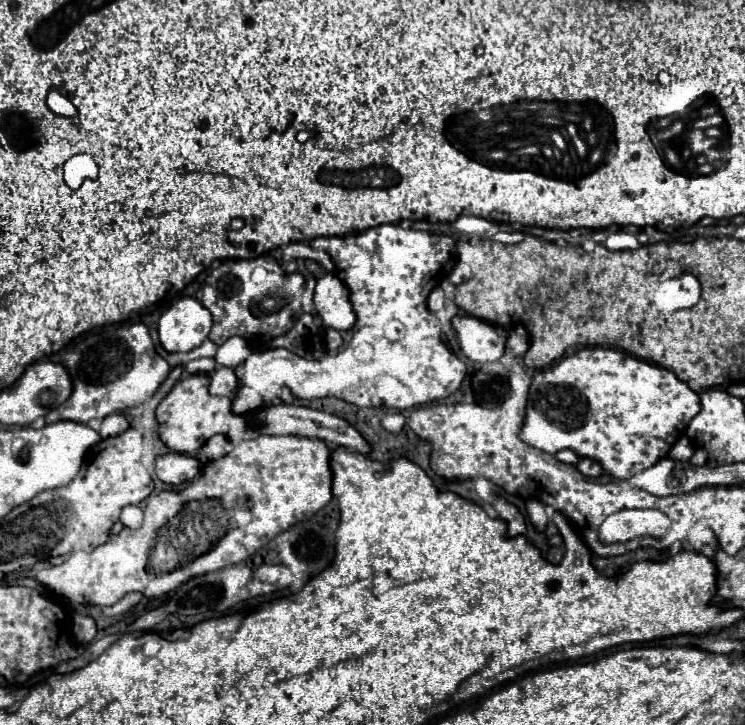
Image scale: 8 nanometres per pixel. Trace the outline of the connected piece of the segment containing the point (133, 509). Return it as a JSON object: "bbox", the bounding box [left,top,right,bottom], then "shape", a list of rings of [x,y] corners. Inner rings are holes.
{"bbox":[120,506,142,528],"shape":[[[126,506],[120,514],[120,522],[126,526],[126,528],[140,528],[142,524],[142,510],[138,506]]]}

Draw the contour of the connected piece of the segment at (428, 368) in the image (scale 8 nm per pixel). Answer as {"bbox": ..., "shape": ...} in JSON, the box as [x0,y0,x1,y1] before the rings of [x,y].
{"bbox":[240,224,466,410],"shape":[[[382,224],[352,236],[330,236],[330,238],[318,236],[310,244],[314,248],[322,248],[332,256],[336,264],[336,276],[350,290],[350,302],[356,312],[356,324],[352,326],[352,340],[344,350],[324,356],[320,360],[306,360],[286,348],[256,352],[244,362],[246,372],[240,384],[256,388],[266,404],[270,404],[280,394],[282,386],[288,386],[294,396],[304,400],[334,396],[350,404],[356,404],[360,408],[386,406],[398,410],[408,410],[432,404],[436,400],[444,400],[460,388],[466,376],[466,364],[456,354],[452,354],[448,346],[442,342],[440,320],[426,306],[426,296],[430,294],[430,290],[440,286],[440,282],[450,274],[452,266],[456,266],[458,262],[454,238],[413,228],[404,229],[398,224]]]}

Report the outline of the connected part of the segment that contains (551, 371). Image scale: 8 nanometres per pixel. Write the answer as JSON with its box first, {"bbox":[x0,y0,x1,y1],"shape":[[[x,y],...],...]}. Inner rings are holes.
{"bbox":[520,348,700,480],"shape":[[[582,348],[572,356],[566,356],[550,368],[536,372],[532,378],[530,400],[526,420],[520,430],[520,438],[548,454],[556,454],[564,448],[574,450],[580,456],[600,462],[600,466],[614,478],[628,480],[636,472],[650,468],[662,456],[668,456],[670,446],[684,434],[688,422],[700,412],[700,396],[690,386],[676,378],[662,366],[638,360],[626,352],[612,348]]]}

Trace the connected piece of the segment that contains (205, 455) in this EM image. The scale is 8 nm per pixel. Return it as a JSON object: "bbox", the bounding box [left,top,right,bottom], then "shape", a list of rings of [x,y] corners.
{"bbox":[200,434,232,464],"shape":[[[216,434],[216,436],[212,436],[212,438],[204,444],[204,448],[200,448],[200,462],[206,464],[206,462],[210,462],[210,460],[218,460],[220,456],[228,454],[230,450],[232,450],[232,444],[230,444],[224,436]]]}

